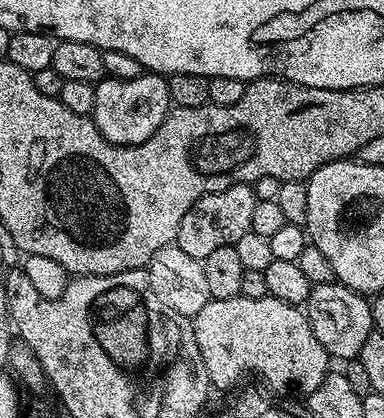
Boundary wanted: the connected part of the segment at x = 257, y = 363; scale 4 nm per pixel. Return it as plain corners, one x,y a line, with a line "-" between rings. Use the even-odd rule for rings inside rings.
213,298
192,319
192,327
209,383
215,389
217,386
220,390
228,390
239,378
257,374
276,390
293,390
300,396
307,396
330,373
330,356
326,348
318,344
307,313
277,298

